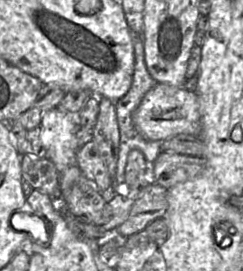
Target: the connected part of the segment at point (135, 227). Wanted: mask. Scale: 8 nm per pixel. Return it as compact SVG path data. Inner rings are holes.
M150 184L140 191L128 218L117 228L119 234L128 238L143 231L150 223L163 218L168 209L168 190Z

